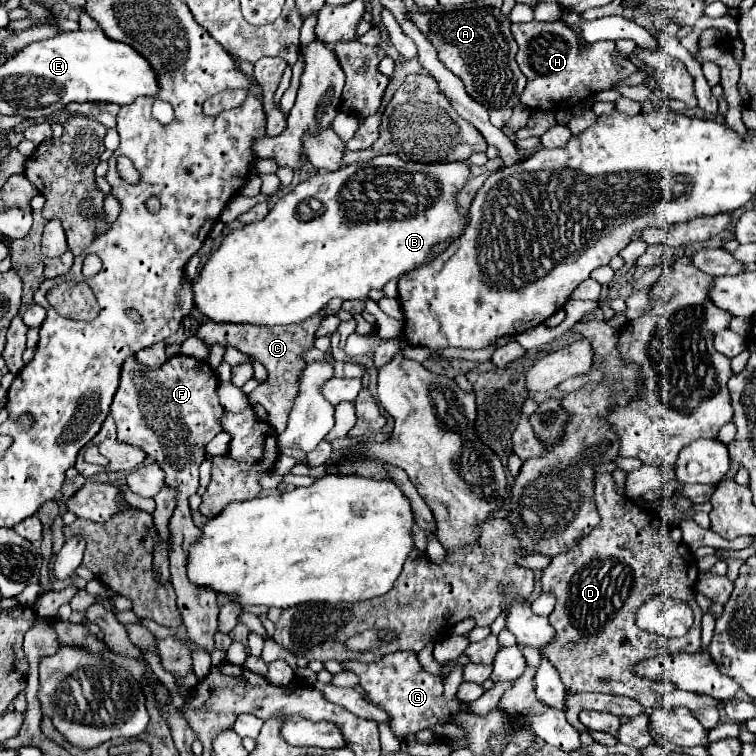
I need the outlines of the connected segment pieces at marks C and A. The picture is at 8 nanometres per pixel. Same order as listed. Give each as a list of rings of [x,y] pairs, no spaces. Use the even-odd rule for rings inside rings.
[[[335,298],[331,300],[319,314],[315,314],[315,318],[307,318],[307,322],[299,322],[299,324],[291,324],[291,326],[279,326],[279,328],[269,328],[269,326],[223,326],[223,322],[205,322],[197,336],[205,342],[205,344],[227,344],[227,346],[235,346],[237,350],[251,354],[255,360],[259,360],[267,372],[269,372],[269,380],[265,380],[257,390],[253,390],[247,398],[251,404],[259,402],[265,406],[265,410],[269,412],[269,424],[275,428],[275,432],[283,432],[287,426],[287,418],[291,412],[291,402],[295,402],[295,394],[299,394],[299,386],[295,386],[295,382],[299,382],[299,374],[303,374],[303,366],[305,362],[299,360],[299,354],[307,348],[313,346],[315,340],[315,330],[319,328],[321,320],[329,314],[337,314],[341,310],[343,300]]]
[[[459,8],[451,12],[411,14],[411,22],[433,42],[439,60],[459,76],[467,94],[485,108],[515,108],[525,88],[525,76],[515,62],[517,42],[509,32],[509,18],[499,8]]]

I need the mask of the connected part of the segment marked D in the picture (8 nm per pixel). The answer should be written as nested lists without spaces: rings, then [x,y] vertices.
[[[597,474],[595,476],[595,502],[597,510],[601,516],[599,526],[587,534],[587,538],[581,538],[567,554],[559,554],[551,560],[549,568],[541,576],[543,590],[555,592],[557,604],[553,612],[549,614],[549,622],[557,632],[557,640],[545,648],[545,658],[559,670],[561,682],[565,688],[573,692],[605,692],[605,694],[619,694],[619,696],[629,696],[643,704],[645,708],[654,708],[661,696],[667,692],[675,691],[677,688],[670,682],[651,681],[639,678],[631,666],[635,662],[641,662],[643,658],[653,658],[659,654],[677,654],[677,652],[699,652],[701,650],[701,610],[695,604],[693,598],[683,598],[695,614],[695,624],[691,630],[681,636],[681,638],[663,638],[657,634],[647,634],[635,626],[635,610],[643,606],[643,602],[651,600],[649,588],[663,588],[669,590],[671,586],[677,590],[687,588],[693,590],[699,570],[697,570],[697,560],[691,554],[691,550],[681,544],[673,542],[669,536],[669,526],[659,518],[657,512],[651,512],[649,508],[633,502],[625,495],[615,492],[613,478],[611,474]]]

